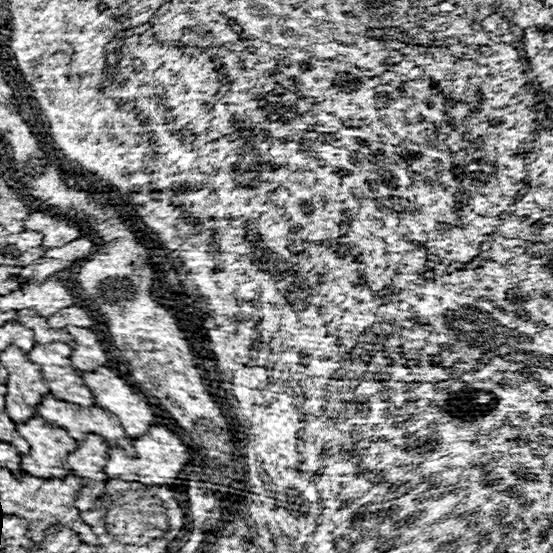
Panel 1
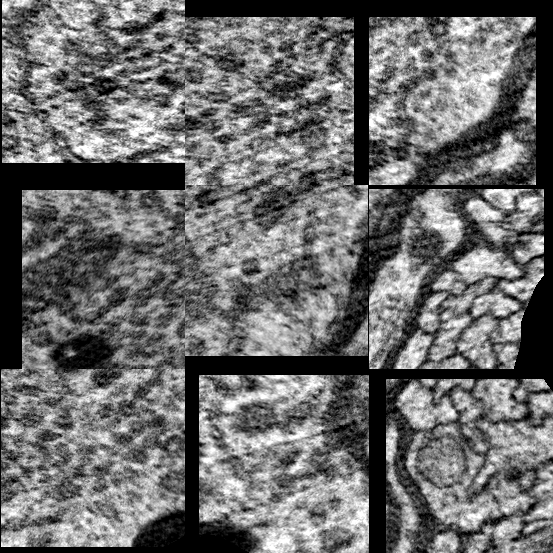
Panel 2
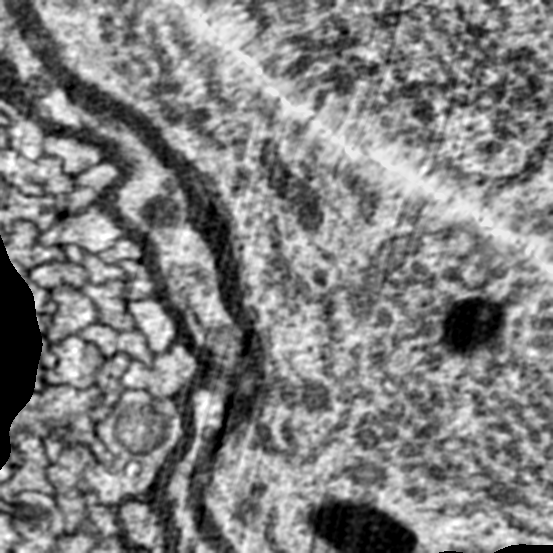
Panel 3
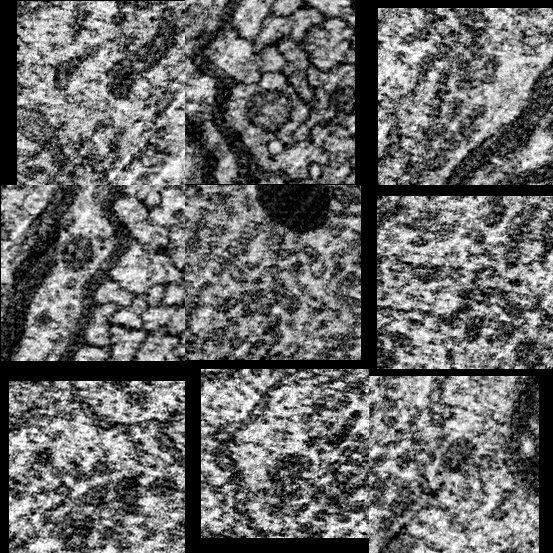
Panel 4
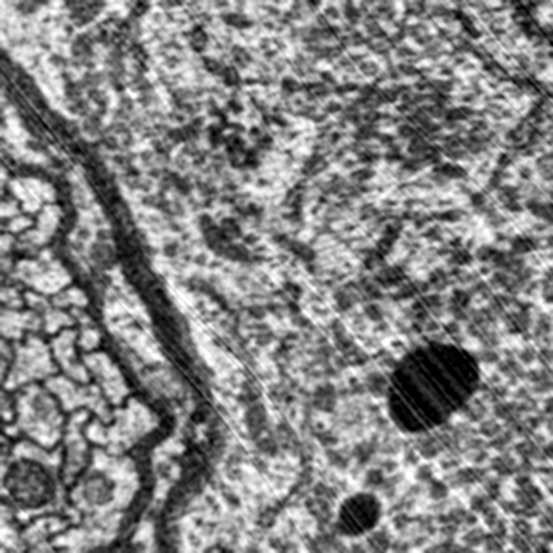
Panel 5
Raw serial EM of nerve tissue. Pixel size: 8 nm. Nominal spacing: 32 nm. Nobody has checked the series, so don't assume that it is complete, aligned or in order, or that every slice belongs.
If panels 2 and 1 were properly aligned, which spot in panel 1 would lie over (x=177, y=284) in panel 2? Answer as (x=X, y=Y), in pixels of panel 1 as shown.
(x=383, y=360)

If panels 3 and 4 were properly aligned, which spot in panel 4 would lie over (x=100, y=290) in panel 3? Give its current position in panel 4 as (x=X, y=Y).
(x=135, y=333)

